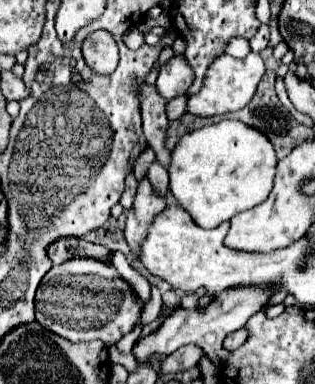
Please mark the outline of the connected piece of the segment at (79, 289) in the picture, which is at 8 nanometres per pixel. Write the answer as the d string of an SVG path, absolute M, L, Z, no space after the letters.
M73 258L61 266L53 266L45 274L43 284L71 286L71 294L35 296L37 322L71 342L101 340L103 344L111 346L135 326L135 322L139 320L139 312L143 308L143 302L139 300L135 290L119 278L117 270L111 264L91 258Z

